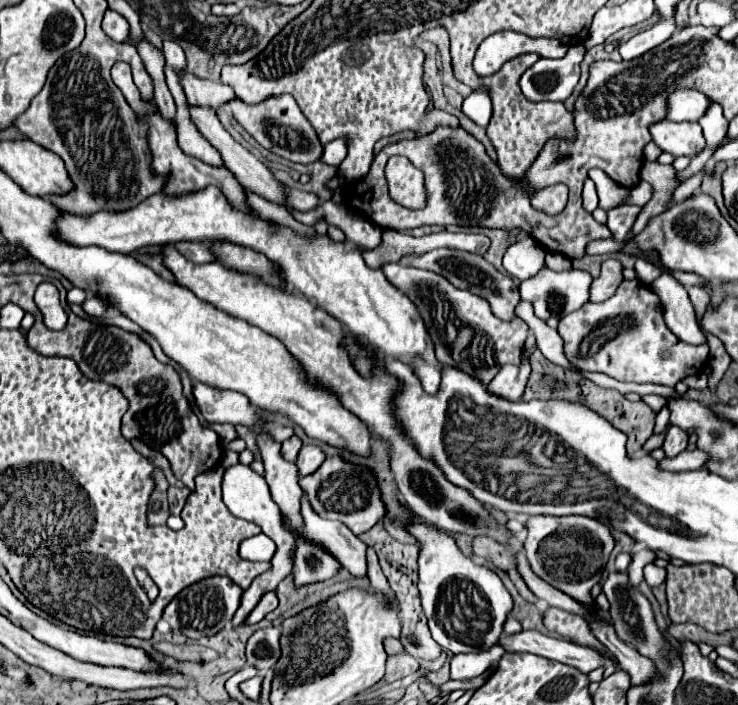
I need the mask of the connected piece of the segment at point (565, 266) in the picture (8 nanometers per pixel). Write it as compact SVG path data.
M547 252L545 256L545 266L553 268L553 270L571 270L573 264L567 256L561 256L559 252Z

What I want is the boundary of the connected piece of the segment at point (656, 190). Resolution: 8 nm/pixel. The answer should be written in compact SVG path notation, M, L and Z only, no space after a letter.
M645 162L641 168L641 180L653 186L653 196L643 206L631 232L641 232L653 216L665 212L673 204L675 188L681 184L677 178L677 170L673 166L663 166L659 162Z

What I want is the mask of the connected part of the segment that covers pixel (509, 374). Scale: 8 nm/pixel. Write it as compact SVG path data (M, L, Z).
M523 360L519 366L503 366L499 374L487 384L487 390L505 400L519 400L529 376L529 362Z

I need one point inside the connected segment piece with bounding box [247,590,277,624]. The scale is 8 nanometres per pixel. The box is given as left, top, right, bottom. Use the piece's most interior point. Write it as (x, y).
(269, 602)

